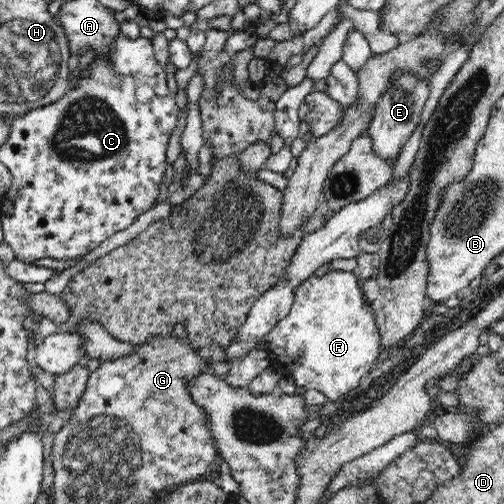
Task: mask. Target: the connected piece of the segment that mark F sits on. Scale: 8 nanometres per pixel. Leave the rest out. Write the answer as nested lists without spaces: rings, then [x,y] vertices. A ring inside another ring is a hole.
[[[330,270],[322,277],[314,275],[300,286],[294,288],[294,304],[290,312],[279,320],[270,333],[265,336],[265,348],[269,352],[270,365],[281,376],[292,376],[295,380],[298,395],[306,394],[306,390],[318,390],[336,402],[344,398],[352,388],[356,388],[366,374],[370,374],[378,362],[380,354],[381,333],[374,321],[374,311],[364,299],[364,291],[360,287],[360,276],[355,272]]]

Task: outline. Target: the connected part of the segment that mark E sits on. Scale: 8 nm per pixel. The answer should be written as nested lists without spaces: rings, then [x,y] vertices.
[[[402,74],[398,78],[394,76],[394,80],[390,80],[386,92],[373,108],[374,118],[366,132],[372,139],[372,149],[376,155],[392,163],[396,162],[404,143],[416,128],[420,128],[419,123],[430,90],[430,83],[414,74]]]

